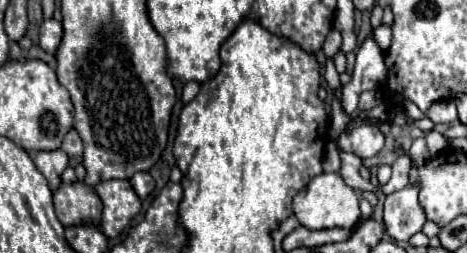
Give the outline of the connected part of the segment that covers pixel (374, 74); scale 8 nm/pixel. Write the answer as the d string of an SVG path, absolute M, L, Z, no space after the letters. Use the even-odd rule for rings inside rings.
M369 32L357 50L357 62L355 62L353 78L347 86L343 86L343 108L345 108L345 112L351 116L357 110L359 94L365 90L377 88L383 80L385 80L383 50L375 42L373 32Z

